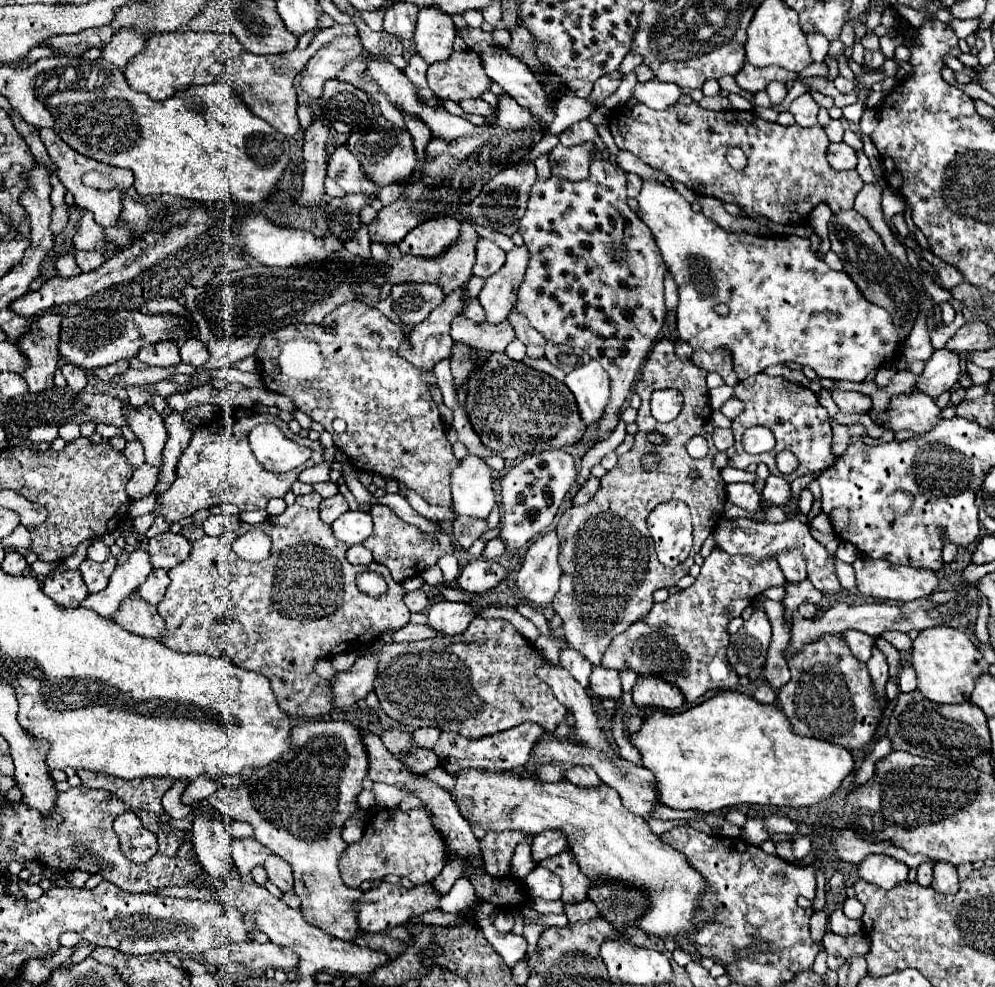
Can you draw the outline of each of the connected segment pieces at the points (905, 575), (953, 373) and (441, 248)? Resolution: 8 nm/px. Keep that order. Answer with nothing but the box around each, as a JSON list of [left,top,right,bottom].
[[853,557,939,601],[911,349,961,401],[399,217,459,257]]

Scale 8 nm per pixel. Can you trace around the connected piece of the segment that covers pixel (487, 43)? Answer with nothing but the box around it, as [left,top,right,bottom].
[457,27,555,125]

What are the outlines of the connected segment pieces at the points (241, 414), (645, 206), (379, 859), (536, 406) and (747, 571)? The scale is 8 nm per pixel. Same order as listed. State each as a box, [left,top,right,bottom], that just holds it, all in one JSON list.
[[159,409,305,521],[639,179,897,381],[339,807,447,887],[465,353,587,459],[601,549,785,703]]

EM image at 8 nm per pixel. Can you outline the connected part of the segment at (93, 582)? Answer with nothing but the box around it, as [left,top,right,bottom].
[79,555,117,593]

